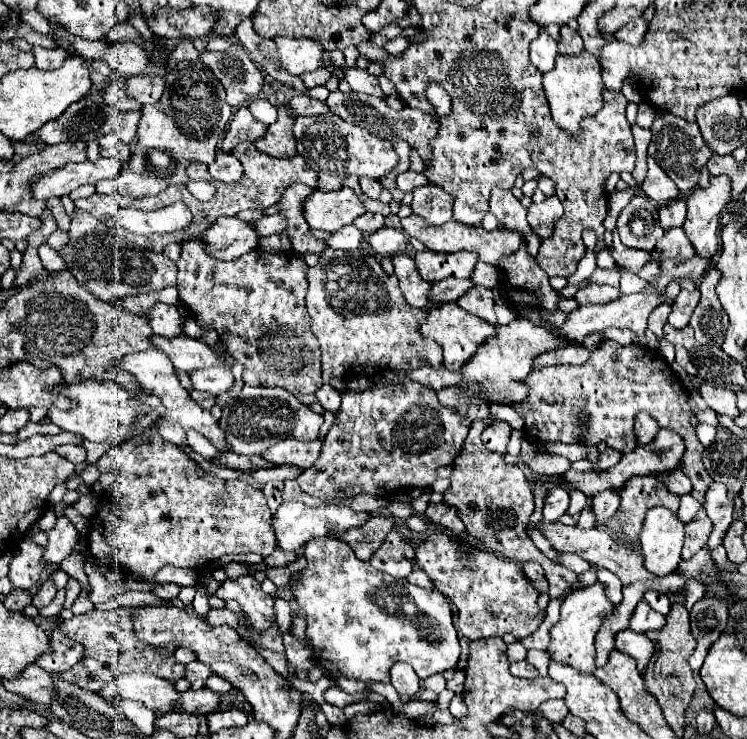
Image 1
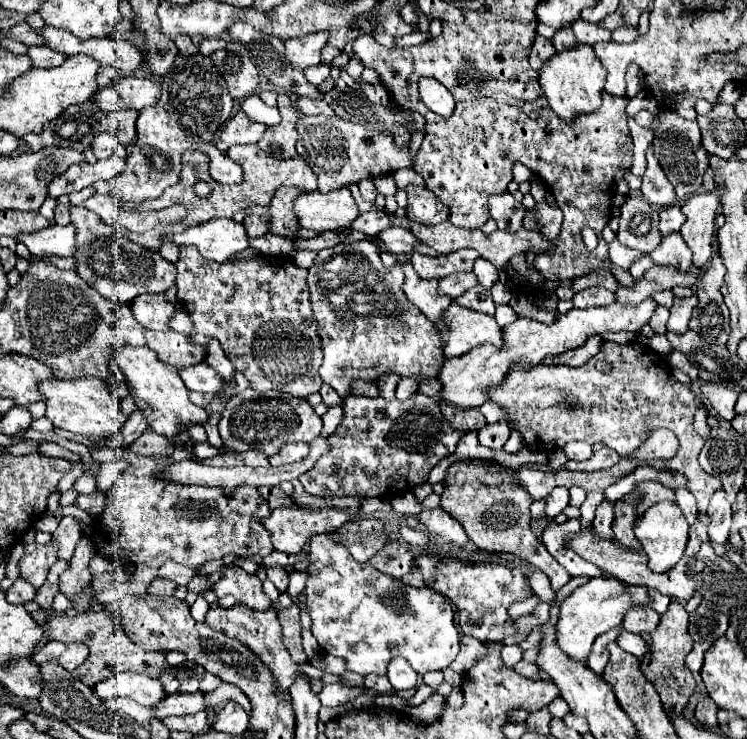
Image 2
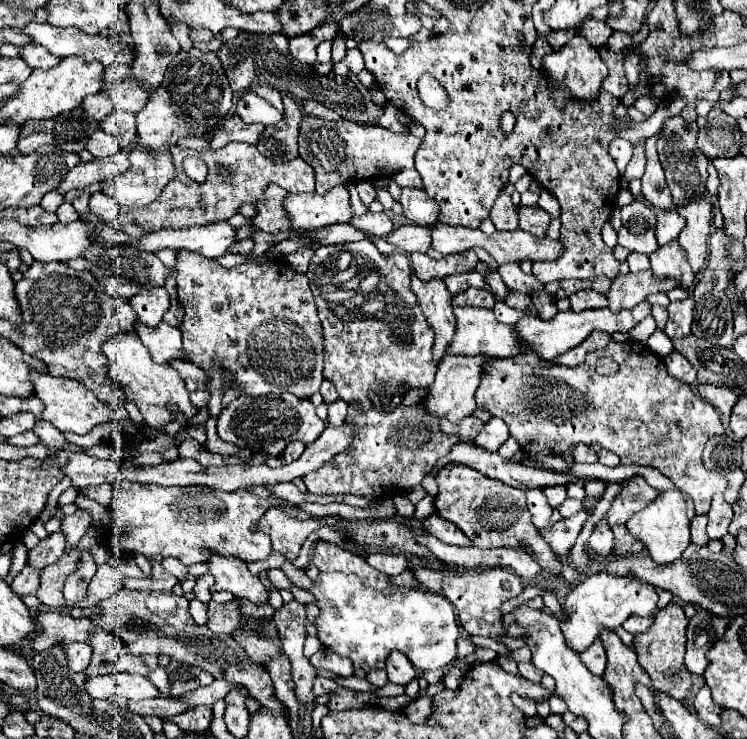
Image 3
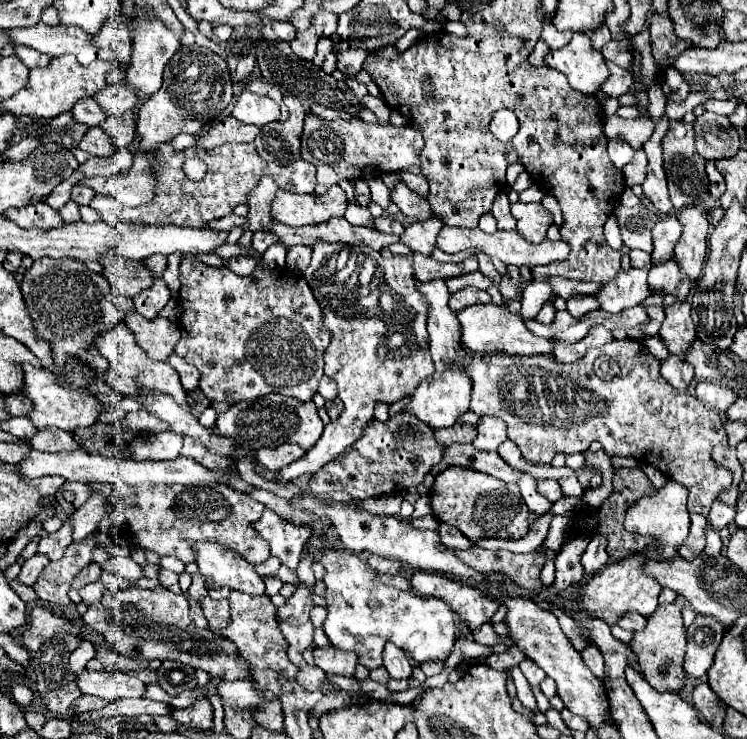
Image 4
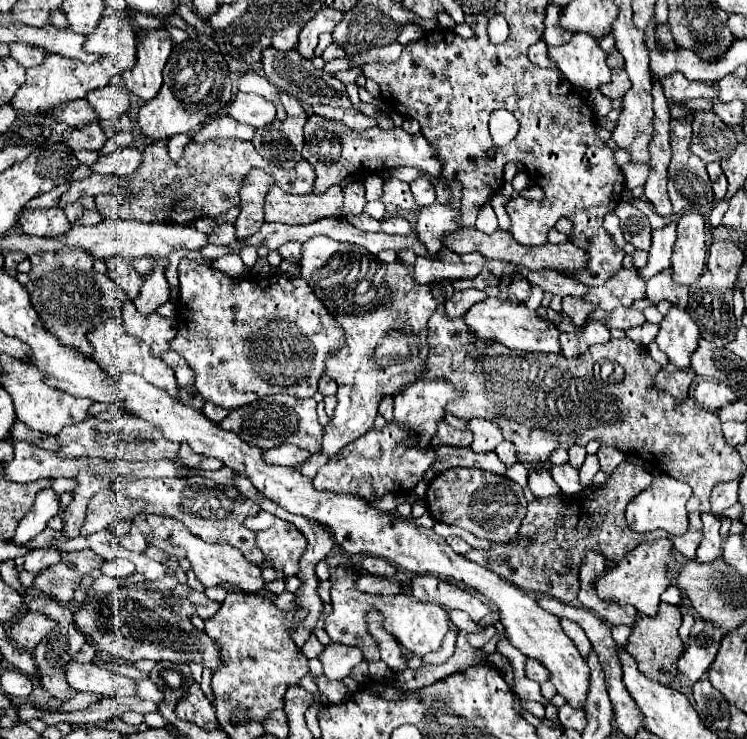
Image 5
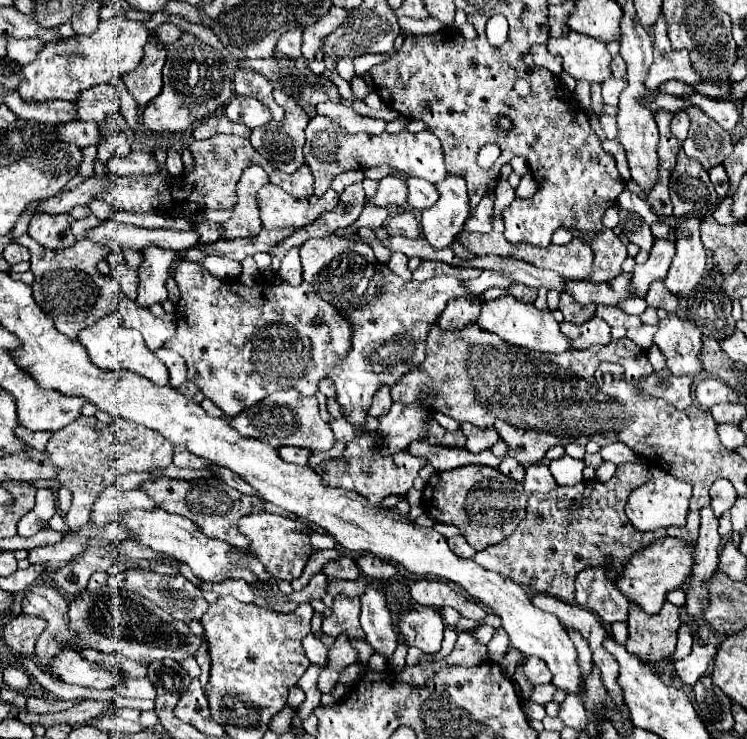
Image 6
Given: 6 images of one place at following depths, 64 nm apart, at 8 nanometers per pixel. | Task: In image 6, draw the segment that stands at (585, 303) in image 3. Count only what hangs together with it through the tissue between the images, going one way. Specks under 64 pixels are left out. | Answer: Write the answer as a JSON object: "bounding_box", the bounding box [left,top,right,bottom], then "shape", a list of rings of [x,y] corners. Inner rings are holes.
{"bounding_box":[558,294,596,324],"shape":[[[560,294],[558,310],[564,314],[564,320],[574,322],[574,324],[582,324],[582,322],[586,322],[586,320],[590,320],[590,318],[594,316],[596,306],[594,306],[594,304],[580,306],[580,304],[576,304],[568,294]]]}

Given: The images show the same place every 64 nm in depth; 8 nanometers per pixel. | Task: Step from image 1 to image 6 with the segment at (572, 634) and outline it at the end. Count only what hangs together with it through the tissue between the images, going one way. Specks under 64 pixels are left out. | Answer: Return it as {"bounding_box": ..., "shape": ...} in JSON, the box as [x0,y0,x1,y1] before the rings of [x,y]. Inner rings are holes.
{"bounding_box":[616,536,696,614],"shape":[[[666,536],[666,538],[656,540],[654,544],[650,544],[648,548],[640,550],[638,554],[634,554],[630,558],[624,568],[624,574],[616,582],[616,586],[628,600],[642,606],[644,612],[656,614],[664,606],[666,594],[670,590],[680,590],[680,588],[688,586],[688,578],[692,574],[694,562],[696,562],[696,544],[688,544],[686,540]]]}

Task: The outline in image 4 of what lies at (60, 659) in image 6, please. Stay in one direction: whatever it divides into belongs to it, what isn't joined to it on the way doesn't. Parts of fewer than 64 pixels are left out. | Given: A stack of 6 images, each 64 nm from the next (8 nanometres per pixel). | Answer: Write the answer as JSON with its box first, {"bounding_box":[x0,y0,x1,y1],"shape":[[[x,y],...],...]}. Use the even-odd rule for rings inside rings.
{"bounding_box":[76,670,144,702],"shape":[[[82,670],[76,672],[76,686],[82,694],[100,696],[108,702],[118,698],[142,698],[144,696],[144,682],[132,678],[124,672],[92,672]]]}

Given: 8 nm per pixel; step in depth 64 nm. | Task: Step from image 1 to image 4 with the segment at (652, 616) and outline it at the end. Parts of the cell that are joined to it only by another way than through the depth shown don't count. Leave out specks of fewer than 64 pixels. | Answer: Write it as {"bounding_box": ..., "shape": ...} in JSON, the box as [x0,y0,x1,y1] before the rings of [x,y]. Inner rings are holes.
{"bounding_box":[618,612,646,632],"shape":[[[626,612],[626,614],[620,616],[620,620],[618,620],[618,626],[620,626],[620,628],[632,630],[632,632],[644,628],[644,624],[646,624],[646,618],[640,616],[638,612]]]}

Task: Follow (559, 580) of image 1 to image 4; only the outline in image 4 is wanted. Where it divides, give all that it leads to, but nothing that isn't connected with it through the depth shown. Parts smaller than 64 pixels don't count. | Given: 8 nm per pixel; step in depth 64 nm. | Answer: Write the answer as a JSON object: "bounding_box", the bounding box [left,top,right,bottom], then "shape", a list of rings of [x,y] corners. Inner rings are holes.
{"bounding_box":[430,466,528,540],"shape":[[[450,466],[436,474],[430,488],[430,504],[432,514],[440,522],[458,528],[470,540],[480,540],[484,536],[518,540],[528,532],[528,506],[520,496],[518,484],[506,484],[470,468]]]}

